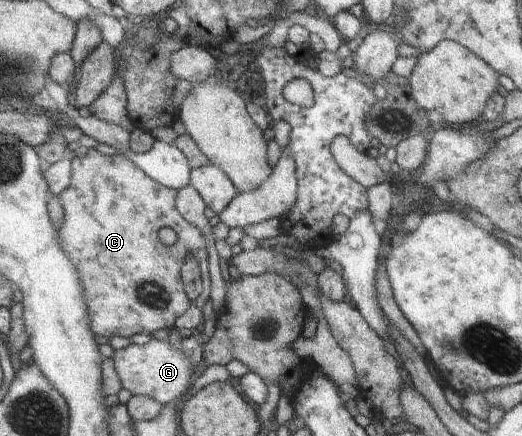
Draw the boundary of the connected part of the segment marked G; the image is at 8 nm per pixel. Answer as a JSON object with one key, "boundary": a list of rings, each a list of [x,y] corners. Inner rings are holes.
{"boundary":[[[151,340],[145,345],[131,345],[117,351],[112,362],[122,381],[122,387],[132,395],[151,396],[163,405],[182,398],[193,387],[197,372],[191,368],[190,354],[181,350],[179,345],[170,345],[160,340]]]}

